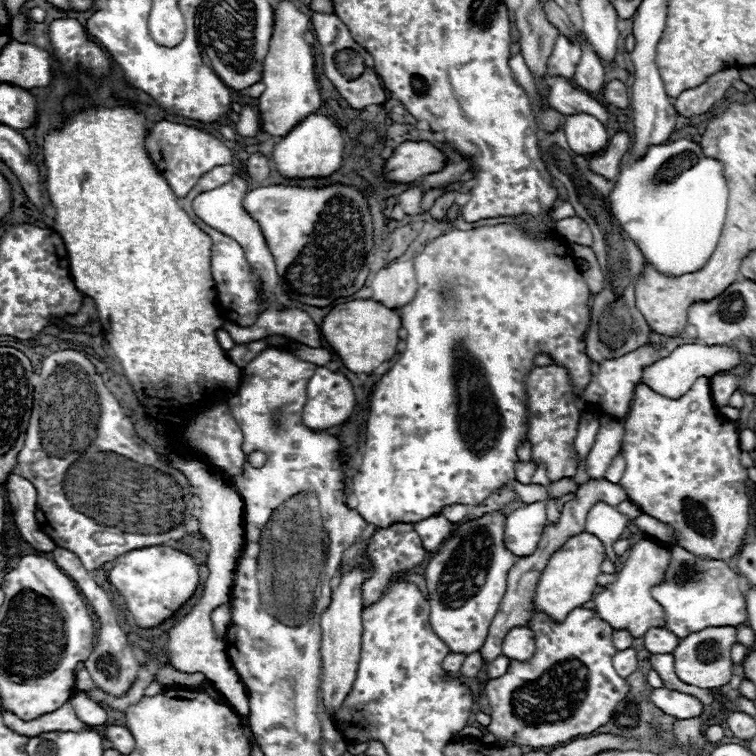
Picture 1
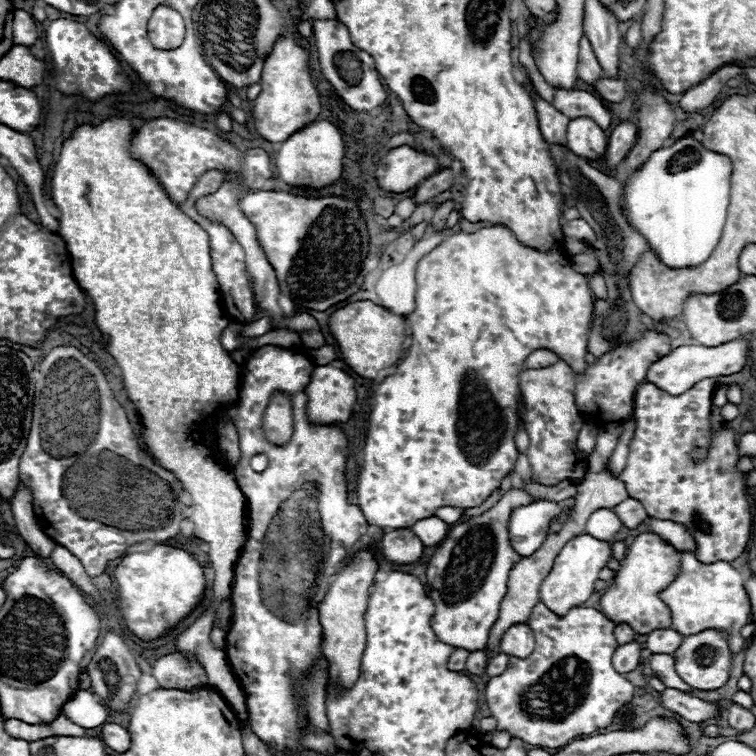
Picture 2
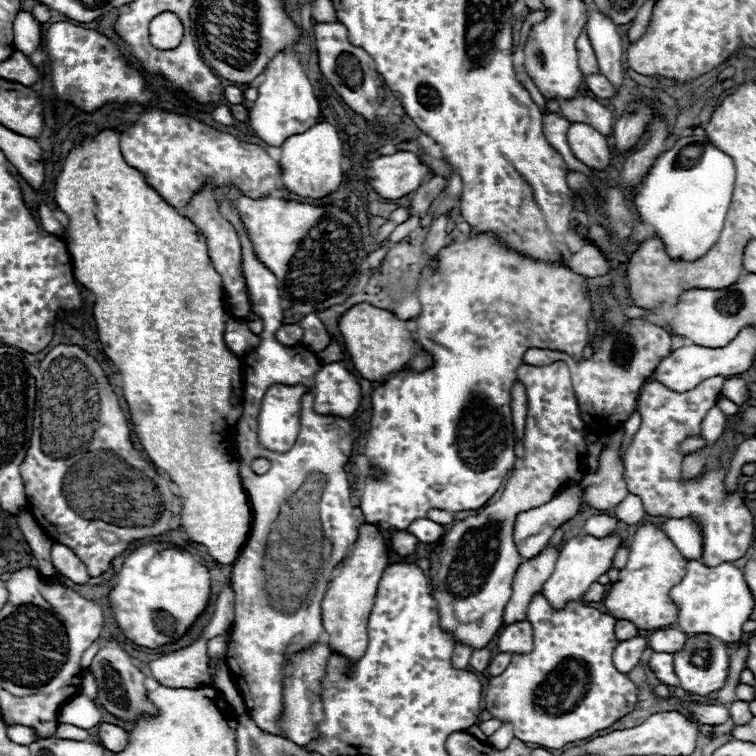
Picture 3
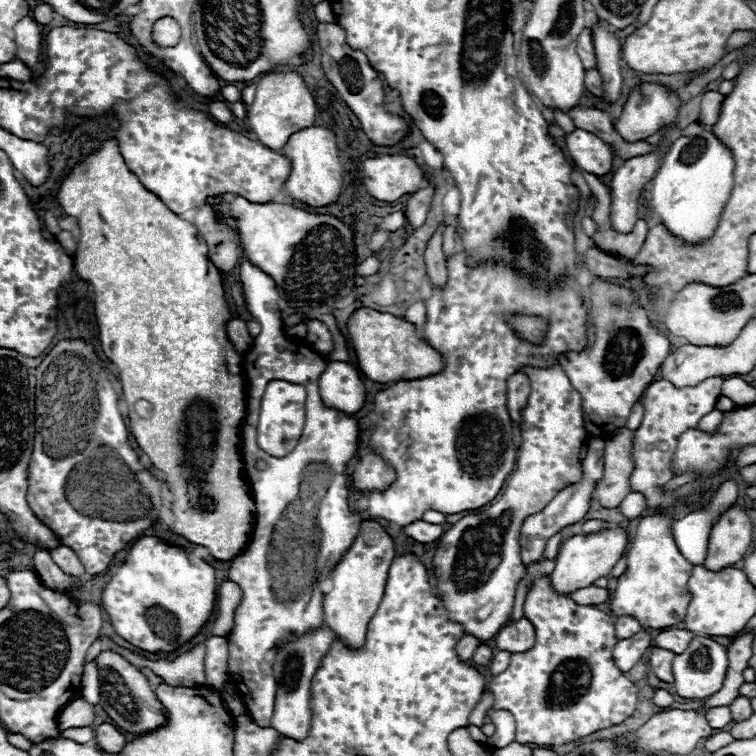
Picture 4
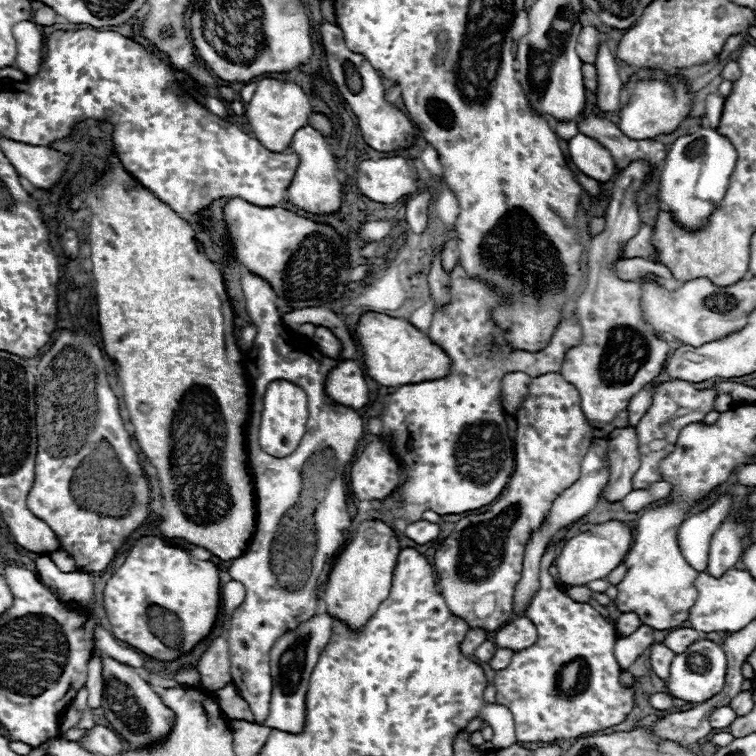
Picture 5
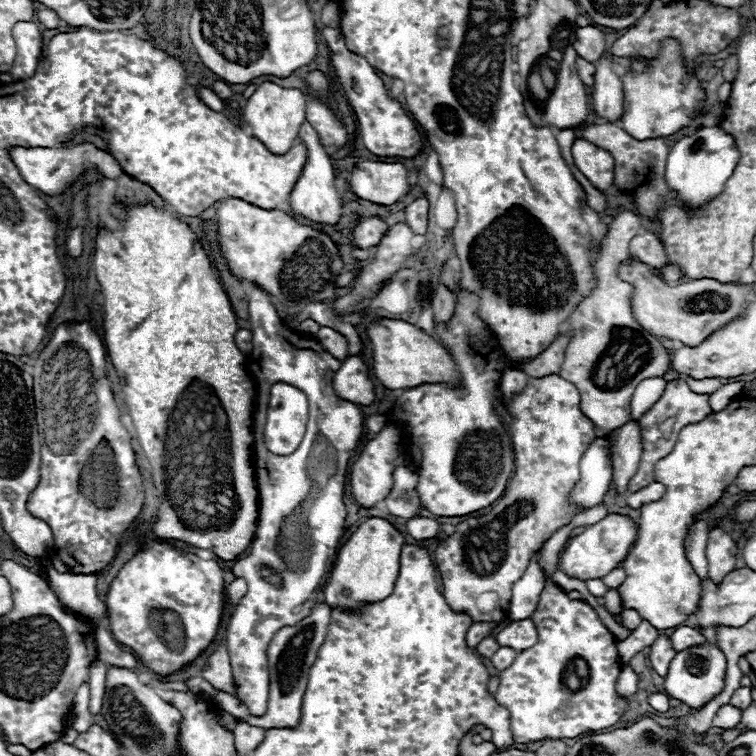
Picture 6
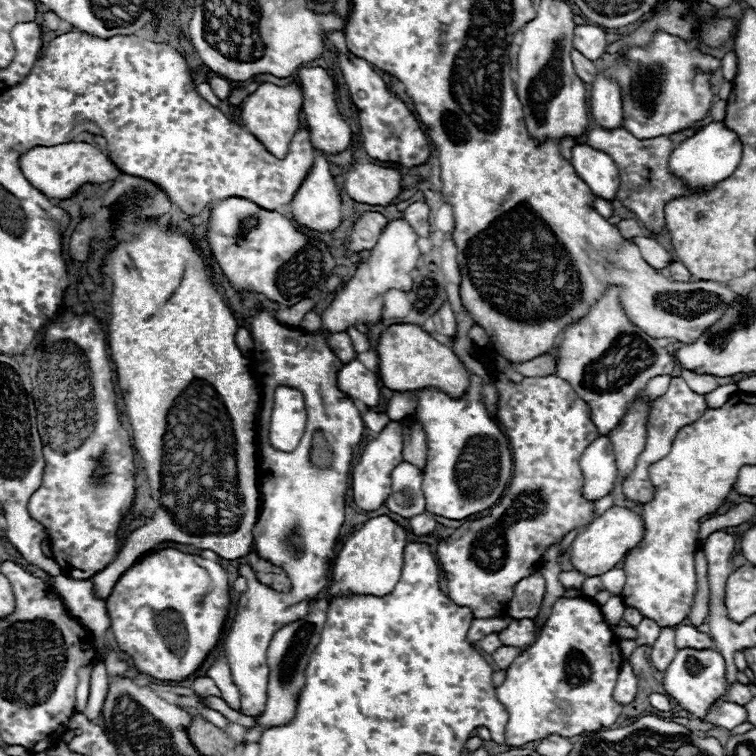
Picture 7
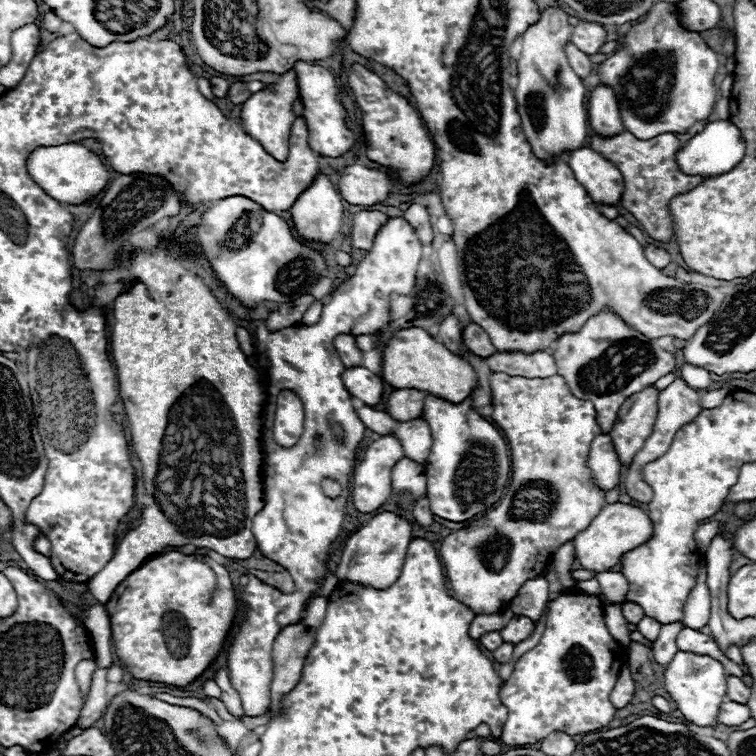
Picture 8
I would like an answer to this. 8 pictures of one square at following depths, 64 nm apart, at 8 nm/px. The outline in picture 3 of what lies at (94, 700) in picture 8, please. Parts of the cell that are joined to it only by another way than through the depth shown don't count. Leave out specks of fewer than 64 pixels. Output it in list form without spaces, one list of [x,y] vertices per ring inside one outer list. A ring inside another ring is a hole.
[[[84,670],[84,680],[82,680],[82,692],[88,696],[88,698],[96,698],[96,694],[98,694],[98,688],[96,688],[96,680],[94,680],[94,676],[92,676],[92,672],[90,670]]]

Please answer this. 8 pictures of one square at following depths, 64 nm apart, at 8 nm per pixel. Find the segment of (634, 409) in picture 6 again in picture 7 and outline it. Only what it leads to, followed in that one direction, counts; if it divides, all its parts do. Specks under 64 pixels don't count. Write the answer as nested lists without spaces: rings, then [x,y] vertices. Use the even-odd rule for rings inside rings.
[[[656,376],[656,378],[652,378],[652,380],[646,384],[646,388],[642,388],[642,390],[638,392],[638,398],[646,398],[646,400],[654,402],[656,398],[660,398],[660,396],[666,392],[670,380],[672,380],[670,376]]]

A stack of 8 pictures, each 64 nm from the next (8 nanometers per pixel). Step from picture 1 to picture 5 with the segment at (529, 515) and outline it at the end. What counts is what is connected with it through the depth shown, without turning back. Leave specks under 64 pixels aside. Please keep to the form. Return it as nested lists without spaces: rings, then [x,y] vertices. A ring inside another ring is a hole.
[[[596,438],[596,440],[592,442],[592,446],[588,448],[586,456],[582,458],[582,464],[580,464],[580,478],[578,478],[578,482],[574,482],[570,488],[566,488],[566,490],[564,490],[564,492],[554,500],[554,504],[552,504],[552,508],[550,508],[548,518],[544,520],[544,524],[542,524],[538,530],[534,530],[534,532],[530,534],[530,540],[528,540],[528,544],[526,544],[526,550],[524,550],[524,576],[522,576],[522,580],[518,582],[518,586],[516,586],[516,596],[514,596],[514,614],[522,614],[522,612],[526,610],[526,606],[528,606],[530,598],[532,598],[532,596],[534,596],[534,592],[538,590],[540,558],[542,558],[544,548],[546,548],[546,544],[550,542],[550,538],[552,538],[560,528],[564,528],[564,526],[568,526],[568,524],[576,522],[578,518],[586,516],[586,514],[596,506],[596,502],[598,502],[598,498],[600,498],[600,492],[604,490],[606,482],[608,482],[606,440]]]

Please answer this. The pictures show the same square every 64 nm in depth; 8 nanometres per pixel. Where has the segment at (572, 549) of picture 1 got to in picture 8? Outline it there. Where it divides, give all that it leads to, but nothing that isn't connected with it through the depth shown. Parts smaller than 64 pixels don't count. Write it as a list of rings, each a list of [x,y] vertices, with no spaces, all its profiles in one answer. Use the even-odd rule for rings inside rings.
[[[622,502],[608,504],[602,508],[602,512],[596,516],[596,520],[592,520],[592,524],[586,530],[574,536],[574,558],[584,570],[598,574],[616,566],[626,552],[644,544],[650,536],[652,536],[652,524],[644,510]]]

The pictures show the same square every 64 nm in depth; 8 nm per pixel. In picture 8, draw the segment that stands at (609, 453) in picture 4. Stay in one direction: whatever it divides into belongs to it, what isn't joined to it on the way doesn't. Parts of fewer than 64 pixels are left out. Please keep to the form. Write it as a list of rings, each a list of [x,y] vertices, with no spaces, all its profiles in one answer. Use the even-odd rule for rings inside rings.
[[[652,386],[632,394],[622,404],[618,420],[610,430],[622,466],[630,466],[636,452],[644,446],[646,438],[652,432],[656,412],[658,412],[658,390],[654,390]]]

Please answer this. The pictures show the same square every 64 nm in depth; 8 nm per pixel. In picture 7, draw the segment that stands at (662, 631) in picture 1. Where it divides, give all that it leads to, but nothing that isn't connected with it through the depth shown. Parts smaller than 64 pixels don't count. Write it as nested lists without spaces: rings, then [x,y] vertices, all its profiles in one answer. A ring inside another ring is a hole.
[[[678,626],[676,628],[676,648],[696,648],[696,650],[704,650],[704,648],[714,648],[714,642],[710,636],[698,632],[694,626]]]

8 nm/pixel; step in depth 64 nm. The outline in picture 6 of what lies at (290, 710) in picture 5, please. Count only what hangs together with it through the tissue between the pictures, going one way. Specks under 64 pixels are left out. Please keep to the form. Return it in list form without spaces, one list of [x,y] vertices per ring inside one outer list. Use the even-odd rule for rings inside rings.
[[[320,604],[308,618],[300,620],[294,626],[282,628],[272,638],[272,644],[268,646],[268,668],[270,668],[270,698],[268,698],[268,712],[264,718],[252,716],[246,708],[238,708],[238,696],[228,692],[216,692],[214,698],[220,706],[220,710],[228,712],[234,718],[246,720],[252,726],[260,728],[296,728],[300,722],[300,708],[302,708],[302,696],[306,692],[306,680],[308,672],[316,660],[316,652],[320,650],[320,644],[324,644],[330,624],[330,608],[326,604]]]

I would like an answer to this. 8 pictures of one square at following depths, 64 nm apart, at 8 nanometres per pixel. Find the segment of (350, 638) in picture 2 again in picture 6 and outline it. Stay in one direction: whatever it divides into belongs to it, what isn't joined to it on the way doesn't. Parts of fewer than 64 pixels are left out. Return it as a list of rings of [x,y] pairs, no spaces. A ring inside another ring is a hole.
[[[368,518],[340,548],[330,580],[324,586],[324,602],[330,608],[358,610],[364,604],[374,604],[392,594],[400,570],[400,550],[404,546],[402,534],[384,518]]]

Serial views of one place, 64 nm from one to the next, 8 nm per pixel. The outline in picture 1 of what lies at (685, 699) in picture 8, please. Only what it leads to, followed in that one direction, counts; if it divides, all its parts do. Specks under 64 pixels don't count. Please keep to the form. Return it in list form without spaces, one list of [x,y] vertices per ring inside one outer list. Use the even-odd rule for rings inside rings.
[[[722,626],[722,628],[706,628],[700,632],[694,632],[680,640],[680,644],[674,648],[674,664],[676,664],[676,676],[692,686],[698,688],[720,688],[730,682],[732,676],[732,660],[730,650],[736,644],[736,628],[734,626]]]

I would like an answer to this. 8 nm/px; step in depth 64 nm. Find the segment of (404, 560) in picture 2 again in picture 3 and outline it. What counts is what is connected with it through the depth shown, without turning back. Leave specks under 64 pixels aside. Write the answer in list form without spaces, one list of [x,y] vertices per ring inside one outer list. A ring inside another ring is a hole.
[[[396,530],[392,532],[390,536],[390,542],[388,542],[388,548],[392,554],[398,554],[402,558],[408,558],[416,552],[418,548],[418,538],[414,538],[410,532],[406,530]]]

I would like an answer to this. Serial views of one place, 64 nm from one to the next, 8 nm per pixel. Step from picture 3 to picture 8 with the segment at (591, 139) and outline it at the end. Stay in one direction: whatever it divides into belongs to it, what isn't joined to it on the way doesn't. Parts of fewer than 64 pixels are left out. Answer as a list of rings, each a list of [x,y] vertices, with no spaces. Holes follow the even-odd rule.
[[[576,148],[576,152],[568,156],[568,166],[596,204],[616,206],[620,202],[624,180],[610,160],[592,148]]]

